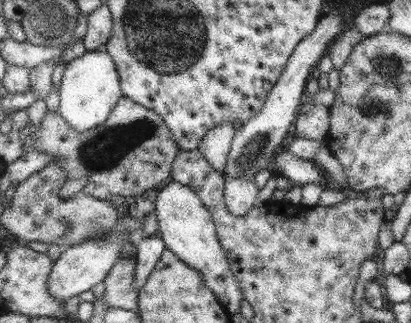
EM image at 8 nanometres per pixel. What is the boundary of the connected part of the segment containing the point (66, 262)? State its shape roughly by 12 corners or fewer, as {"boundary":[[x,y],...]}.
{"boundary":[[126,210],[98,241],[64,248],[49,294],[78,297],[104,280],[141,224]]}

